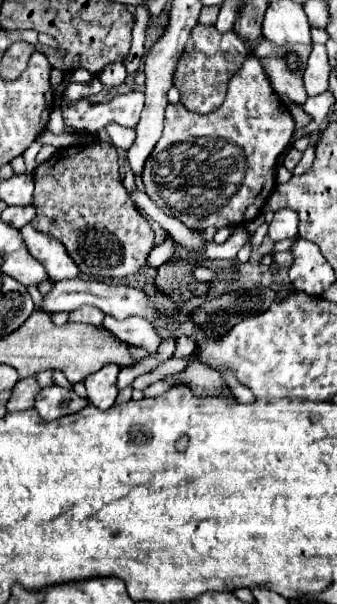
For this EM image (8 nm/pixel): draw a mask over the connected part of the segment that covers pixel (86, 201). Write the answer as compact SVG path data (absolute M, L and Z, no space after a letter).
M92 141L88 145L58 149L48 161L38 165L34 171L34 183L36 217L30 225L40 233L58 239L84 275L92 279L116 279L132 275L146 265L146 255L154 247L154 231L142 217L140 209L130 201L130 195L122 185L114 145L106 141Z

